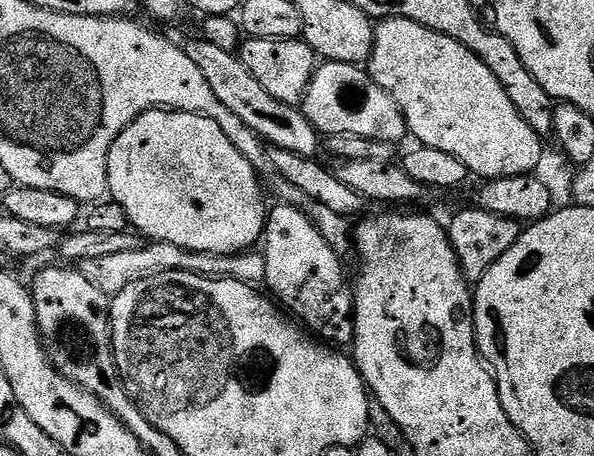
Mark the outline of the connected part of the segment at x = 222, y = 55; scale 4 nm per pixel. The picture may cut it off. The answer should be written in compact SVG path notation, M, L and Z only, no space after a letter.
M180 28L167 29L168 41L174 46L178 46L202 70L206 82L211 90L217 95L218 100L232 114L237 115L254 130L257 136L264 141L265 145L282 150L292 151L296 155L315 157L316 151L321 151L322 136L317 132L315 126L304 116L299 107L291 104L278 102L276 98L271 98L270 94L263 89L254 76L242 65L240 58L233 52L219 49L218 46L203 38L195 40L192 36L187 36Z

